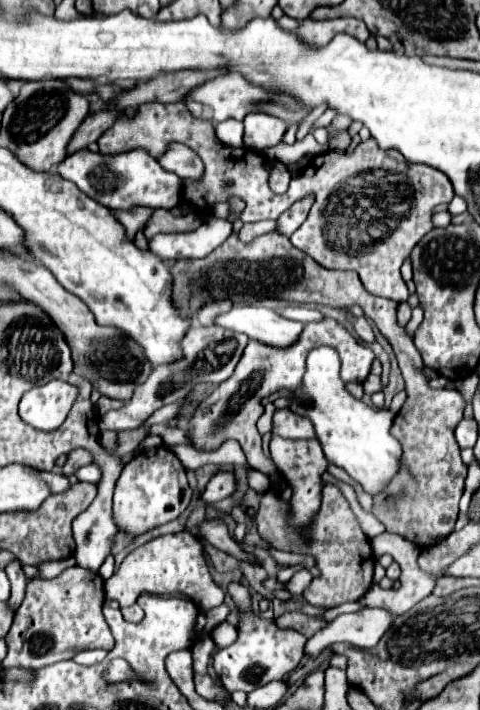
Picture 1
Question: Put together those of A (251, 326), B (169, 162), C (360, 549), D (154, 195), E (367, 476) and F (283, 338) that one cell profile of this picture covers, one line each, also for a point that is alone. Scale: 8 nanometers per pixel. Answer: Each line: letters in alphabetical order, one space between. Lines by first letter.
A F
B
C
D
E

